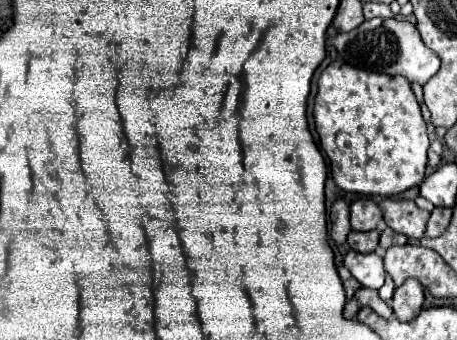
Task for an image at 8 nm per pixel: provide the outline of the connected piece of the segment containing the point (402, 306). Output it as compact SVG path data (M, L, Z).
M407 279L401 287L395 289L395 295L391 299L393 313L399 321L411 321L423 307L425 301L425 289L417 279Z

